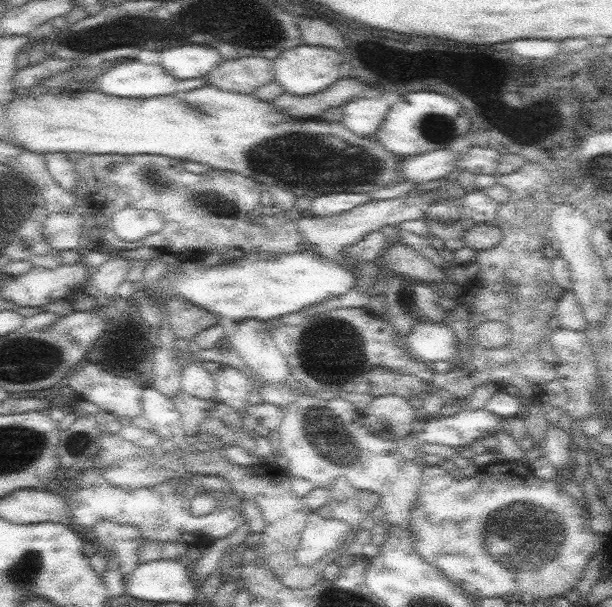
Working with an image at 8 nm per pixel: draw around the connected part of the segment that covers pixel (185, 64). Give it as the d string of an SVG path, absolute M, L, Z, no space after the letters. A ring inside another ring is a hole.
M200 44L152 51L152 64L161 65L166 73L178 79L206 77L222 58L220 51L214 51L214 47Z

